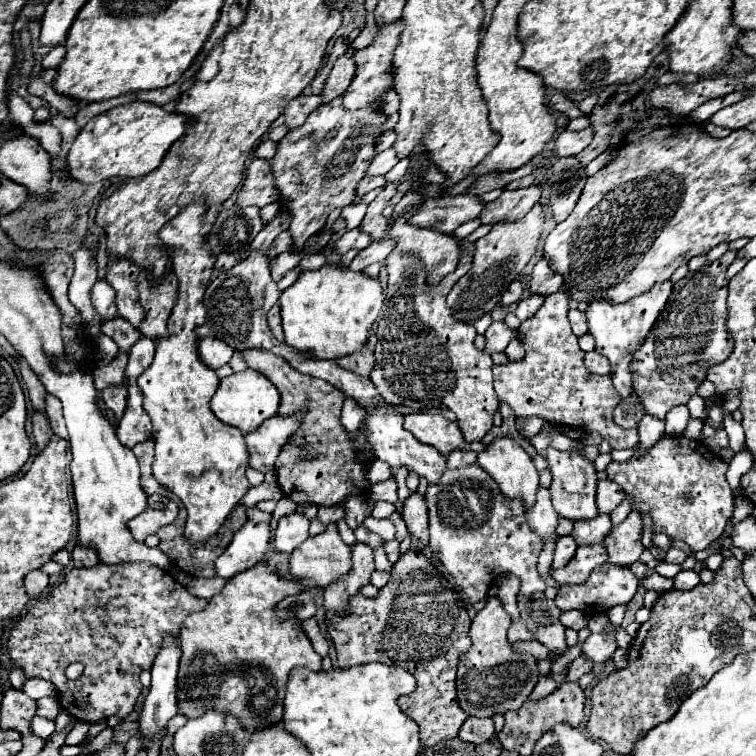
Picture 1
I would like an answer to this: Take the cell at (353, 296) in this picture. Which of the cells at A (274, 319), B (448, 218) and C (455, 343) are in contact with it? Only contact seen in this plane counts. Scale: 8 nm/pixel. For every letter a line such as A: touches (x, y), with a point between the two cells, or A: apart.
A: touches (281, 321)
B: apart
C: touches (380, 310)

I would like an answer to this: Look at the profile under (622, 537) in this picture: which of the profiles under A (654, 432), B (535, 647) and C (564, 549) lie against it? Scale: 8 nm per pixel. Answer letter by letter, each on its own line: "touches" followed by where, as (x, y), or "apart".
A: apart
B: apart
C: apart

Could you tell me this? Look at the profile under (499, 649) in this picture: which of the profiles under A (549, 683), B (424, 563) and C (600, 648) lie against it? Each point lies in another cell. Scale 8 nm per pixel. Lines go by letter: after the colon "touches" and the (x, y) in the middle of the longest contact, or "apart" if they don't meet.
A: touches (534, 687)
B: touches (456, 671)
C: apart

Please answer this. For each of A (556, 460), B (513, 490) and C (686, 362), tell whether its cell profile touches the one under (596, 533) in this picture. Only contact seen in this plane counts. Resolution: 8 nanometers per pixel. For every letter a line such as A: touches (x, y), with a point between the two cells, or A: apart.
A: touches (586, 518)
B: apart
C: apart

